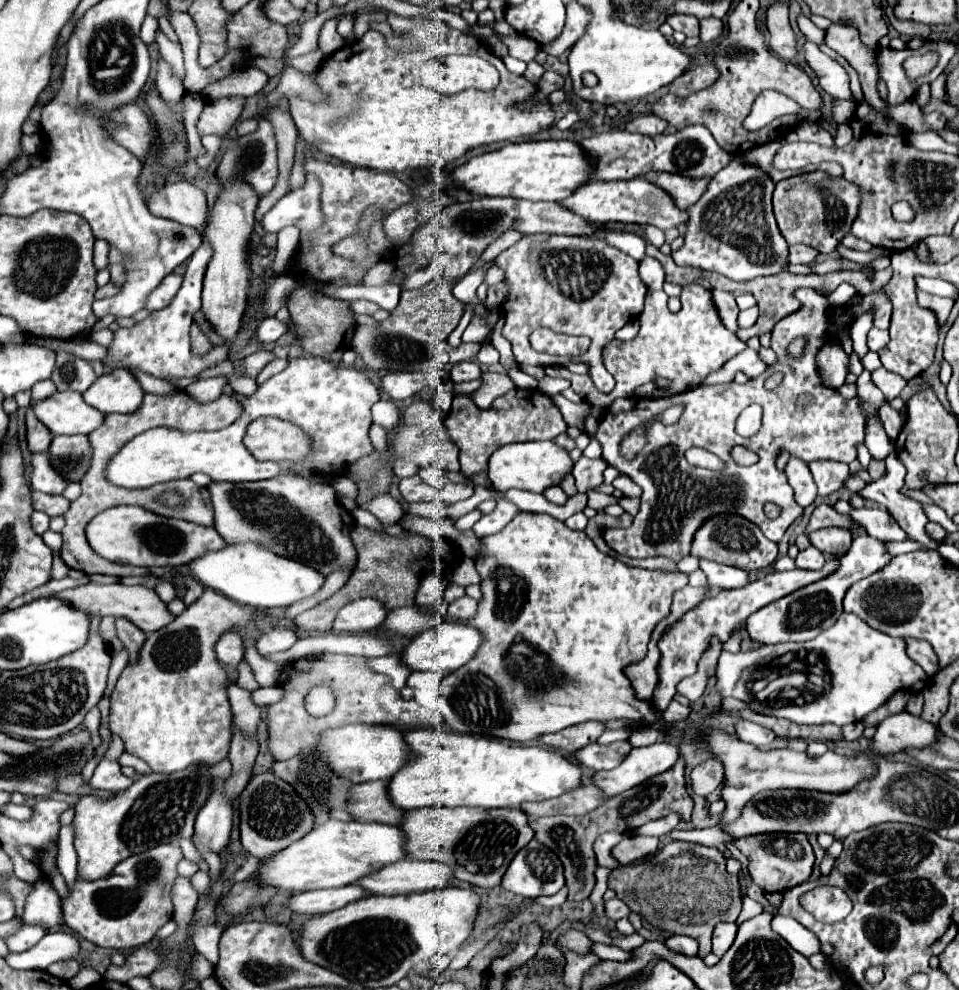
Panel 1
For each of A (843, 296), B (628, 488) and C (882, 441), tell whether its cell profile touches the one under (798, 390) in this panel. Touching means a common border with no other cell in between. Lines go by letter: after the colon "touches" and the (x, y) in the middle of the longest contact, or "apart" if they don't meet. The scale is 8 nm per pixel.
A: touches (828, 302)
B: touches (634, 482)
C: touches (864, 432)

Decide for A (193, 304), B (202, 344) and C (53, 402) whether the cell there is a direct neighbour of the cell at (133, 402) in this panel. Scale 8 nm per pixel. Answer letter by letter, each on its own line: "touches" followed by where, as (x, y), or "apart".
A: touches (117, 369)
B: apart
C: touches (91, 405)

